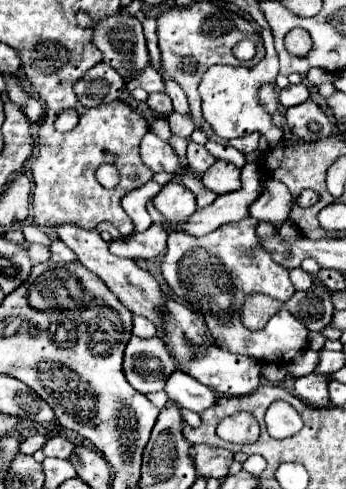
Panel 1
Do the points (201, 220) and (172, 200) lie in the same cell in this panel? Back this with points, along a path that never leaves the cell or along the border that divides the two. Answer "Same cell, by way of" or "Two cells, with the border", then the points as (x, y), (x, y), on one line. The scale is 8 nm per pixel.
Two cells, with the border (152, 201), (153, 206), (170, 223), (183, 223), (187, 221), (189, 216), (192, 216), (198, 210), (198, 207)

